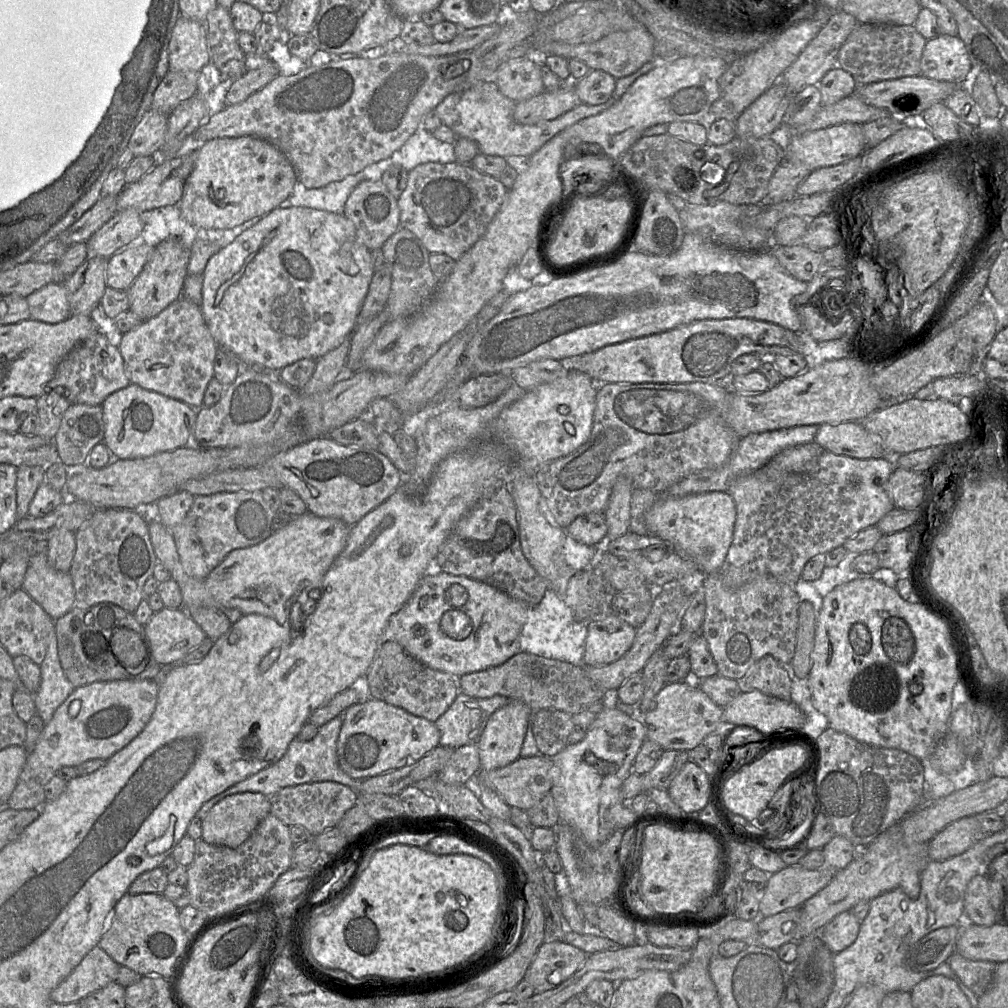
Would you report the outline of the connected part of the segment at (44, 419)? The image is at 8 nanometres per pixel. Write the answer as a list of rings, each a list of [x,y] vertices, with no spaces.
[[[57,387],[45,391],[36,399],[38,424],[34,435],[53,440],[61,425],[64,413],[72,404],[68,398],[68,391],[63,387]]]

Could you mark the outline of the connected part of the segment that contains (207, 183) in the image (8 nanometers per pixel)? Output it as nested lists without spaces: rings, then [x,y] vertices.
[[[254,136],[215,138],[205,142],[195,152],[192,173],[185,182],[179,203],[186,221],[201,229],[232,229],[262,214],[280,207],[298,184],[293,166],[286,156],[273,144]]]

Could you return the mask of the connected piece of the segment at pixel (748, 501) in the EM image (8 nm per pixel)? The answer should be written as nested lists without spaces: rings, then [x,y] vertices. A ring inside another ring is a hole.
[[[812,442],[809,444],[786,448],[772,457],[761,468],[755,470],[754,472],[739,476],[732,482],[726,491],[733,499],[736,507],[736,520],[733,539],[723,565],[714,573],[721,577],[723,585],[729,589],[740,588],[747,582],[761,575],[772,575],[778,580],[794,587],[797,581],[802,579],[801,573],[803,567],[809,559],[819,554],[825,554],[839,546],[842,546],[849,538],[856,535],[859,531],[870,526],[875,526],[882,517],[895,508],[888,495],[888,479],[896,467],[894,457],[896,456],[857,459],[831,453],[823,449],[815,442]]]

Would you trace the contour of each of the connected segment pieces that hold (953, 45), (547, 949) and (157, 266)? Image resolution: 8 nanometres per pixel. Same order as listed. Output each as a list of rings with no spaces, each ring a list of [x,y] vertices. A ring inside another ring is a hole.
[[[941,34],[926,41],[920,60],[921,76],[961,85],[971,68],[966,47],[958,36]]]
[[[546,940],[538,949],[524,980],[540,994],[554,989],[571,977],[585,962],[587,955],[563,941]]]
[[[173,239],[164,240],[154,247],[153,252],[130,287],[125,290],[129,300],[129,310],[143,321],[149,320],[182,296],[184,281],[191,250]]]

